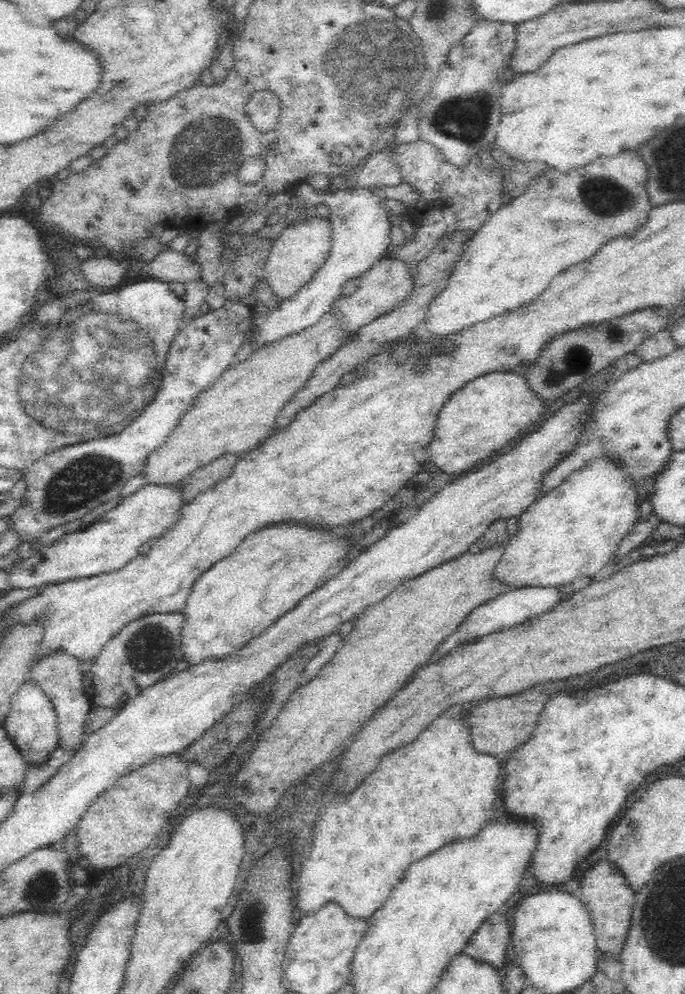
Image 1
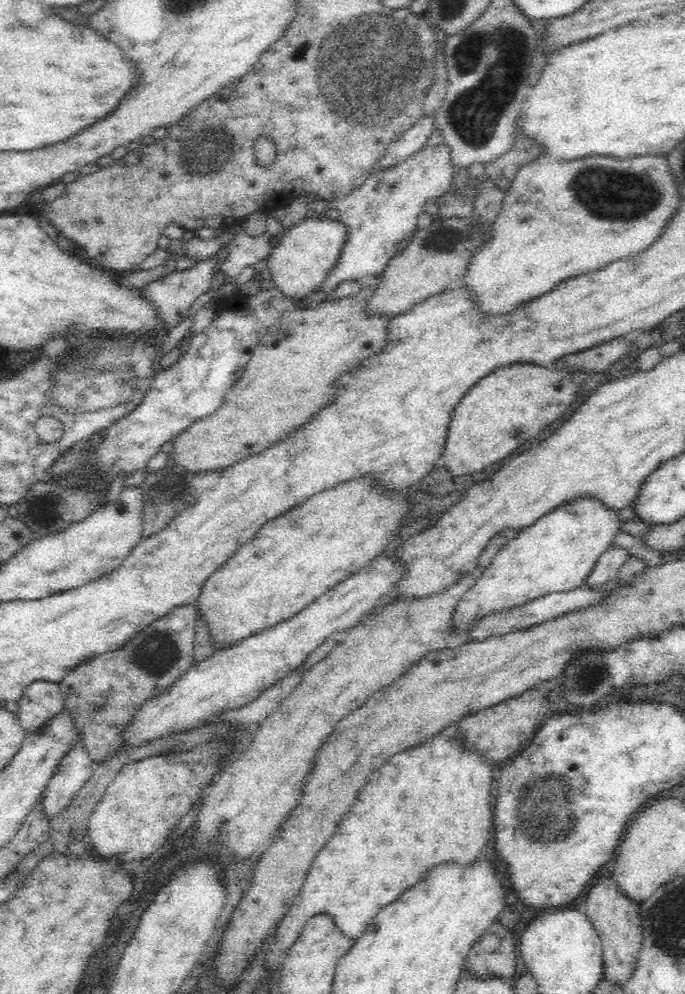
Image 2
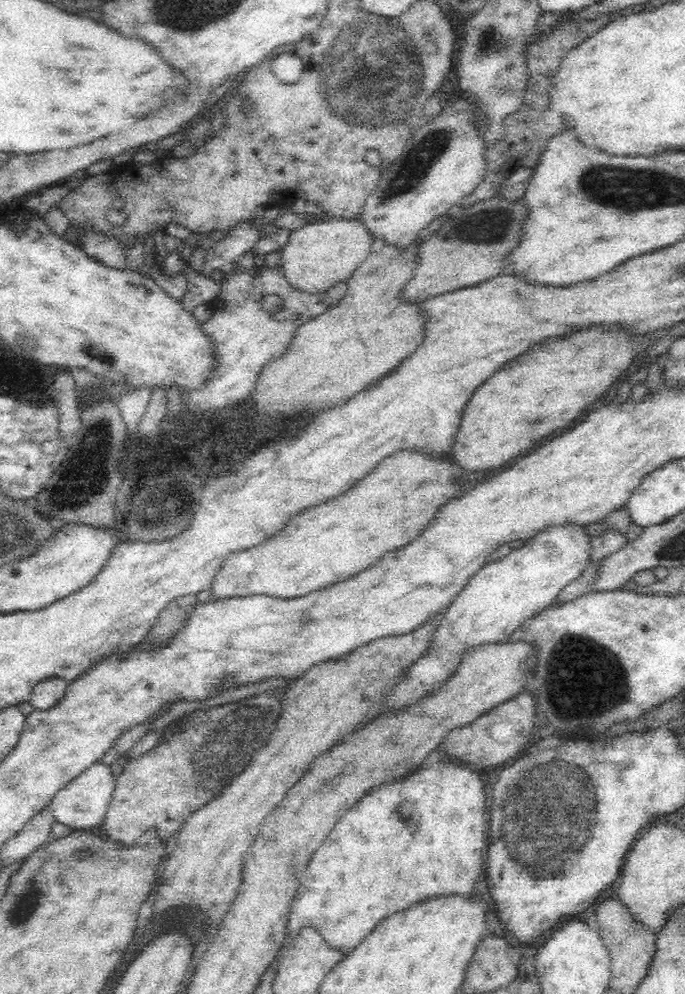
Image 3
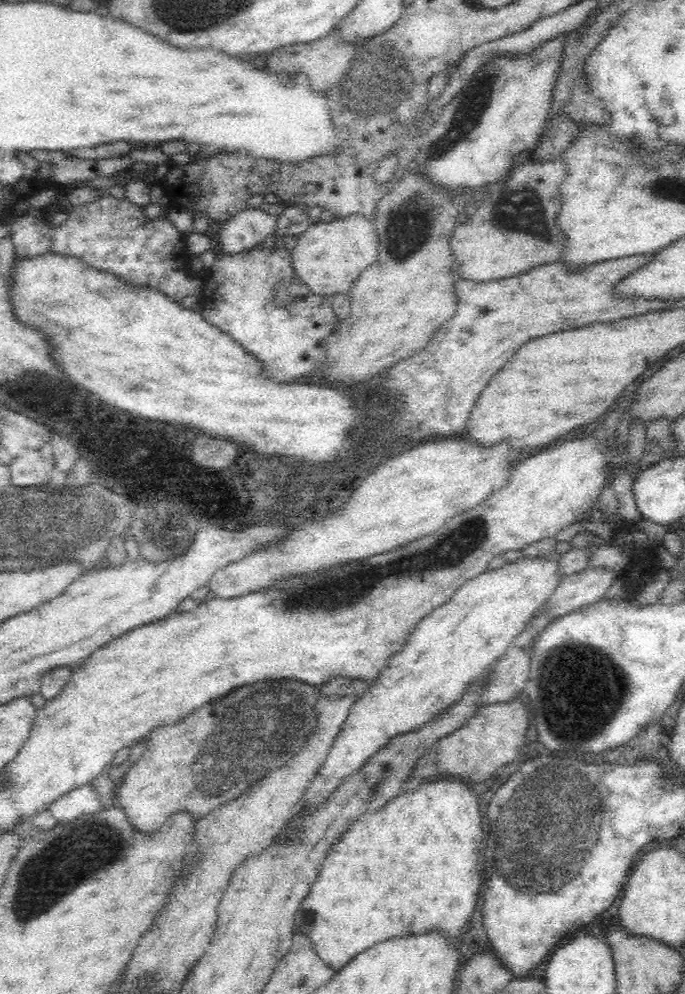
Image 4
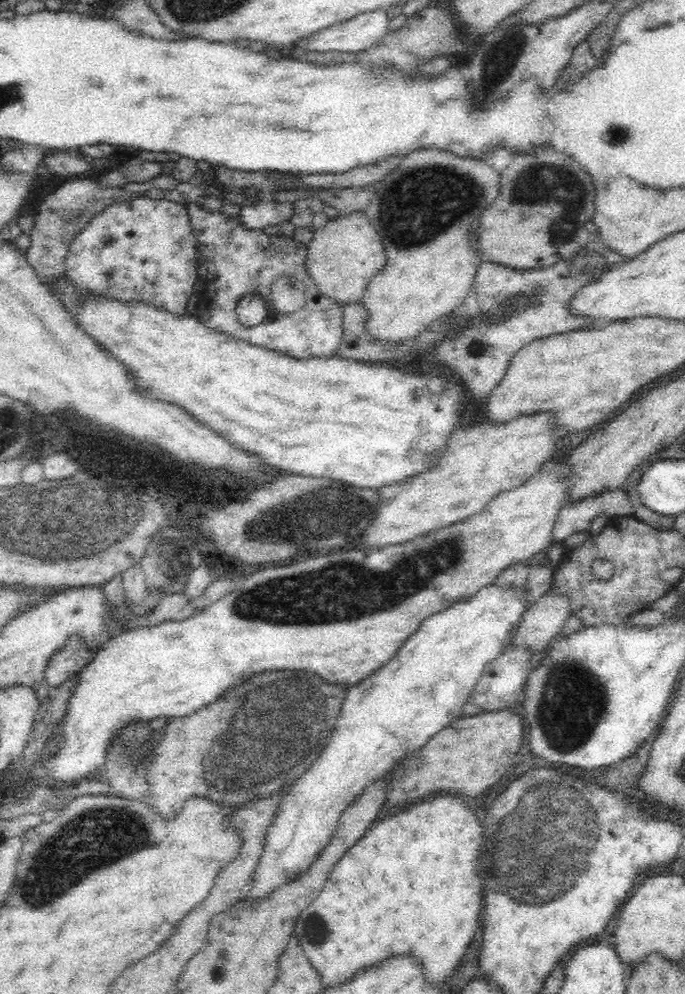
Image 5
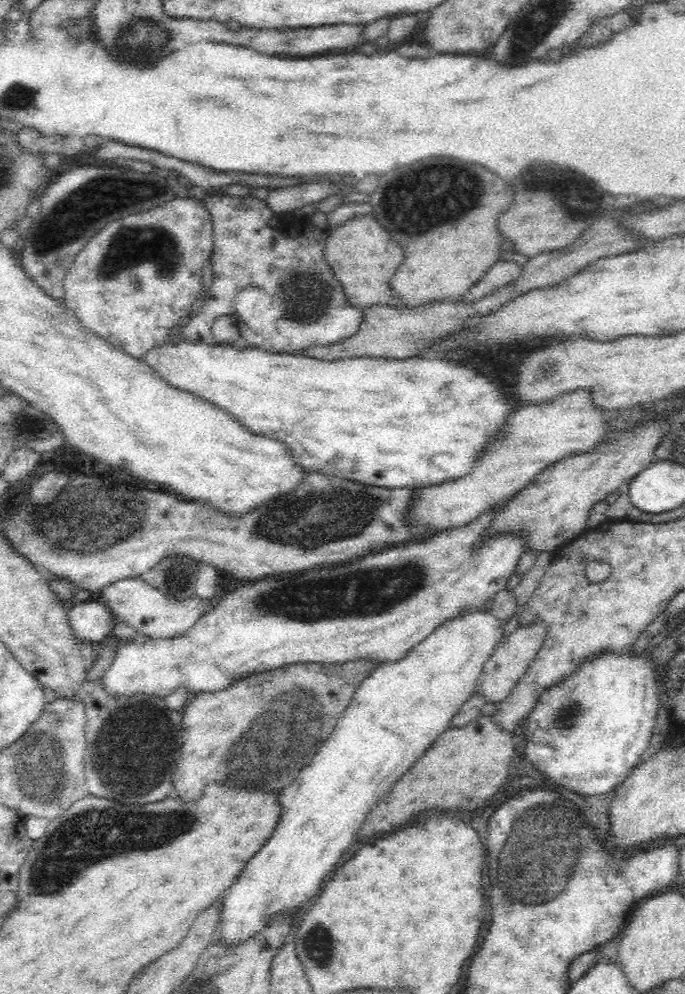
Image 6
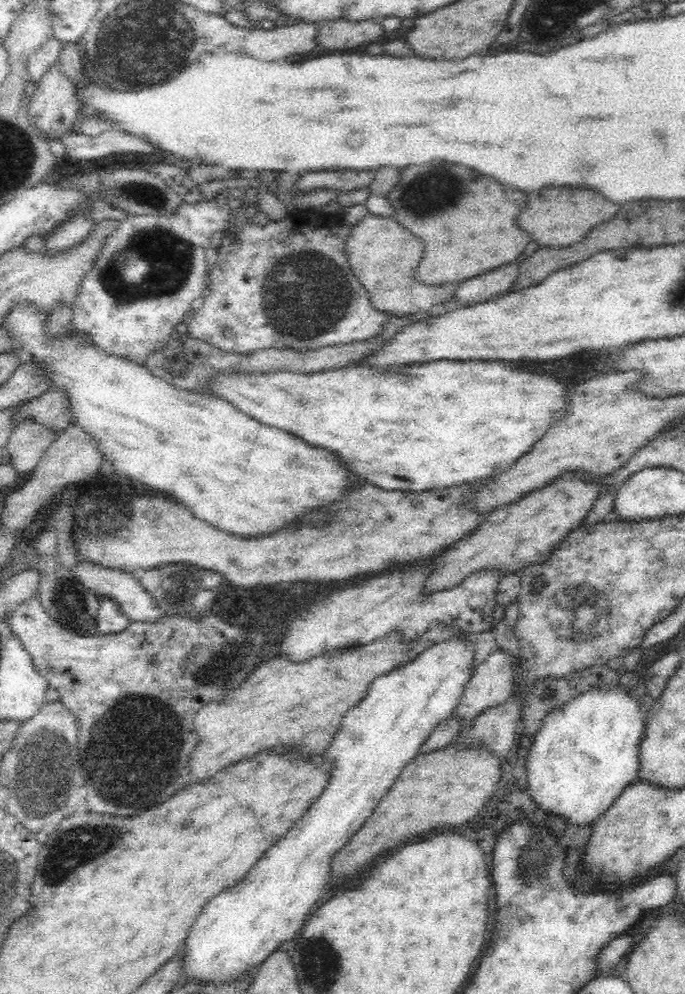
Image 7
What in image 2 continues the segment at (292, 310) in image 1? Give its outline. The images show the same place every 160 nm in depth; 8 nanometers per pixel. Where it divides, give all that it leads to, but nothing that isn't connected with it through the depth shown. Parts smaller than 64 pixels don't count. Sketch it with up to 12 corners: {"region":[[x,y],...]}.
{"region":[[446,146],[330,206],[344,242],[306,309],[381,272],[451,183]]}

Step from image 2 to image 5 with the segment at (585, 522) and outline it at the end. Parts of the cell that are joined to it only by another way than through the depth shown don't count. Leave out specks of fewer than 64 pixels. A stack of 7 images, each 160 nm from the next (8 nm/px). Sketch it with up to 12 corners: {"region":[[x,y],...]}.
{"region":[[532,588],[424,616],[347,688],[282,804],[253,894],[304,869],[343,809],[460,718]]}

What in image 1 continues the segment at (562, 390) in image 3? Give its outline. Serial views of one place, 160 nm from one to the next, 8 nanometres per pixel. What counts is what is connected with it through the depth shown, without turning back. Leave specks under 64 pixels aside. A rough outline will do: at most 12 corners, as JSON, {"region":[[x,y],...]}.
{"region":[[492,371],[450,392],[424,442],[460,473],[542,412],[525,381]]}

